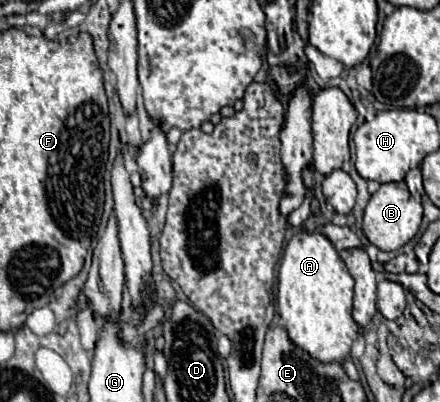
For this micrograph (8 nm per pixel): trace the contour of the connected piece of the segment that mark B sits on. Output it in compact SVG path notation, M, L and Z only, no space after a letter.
M405 182L381 184L381 188L367 202L365 218L363 218L363 234L367 236L367 240L371 244L375 244L383 252L399 250L419 232L421 218L423 218L423 206L419 202L415 202L415 198L409 194Z

